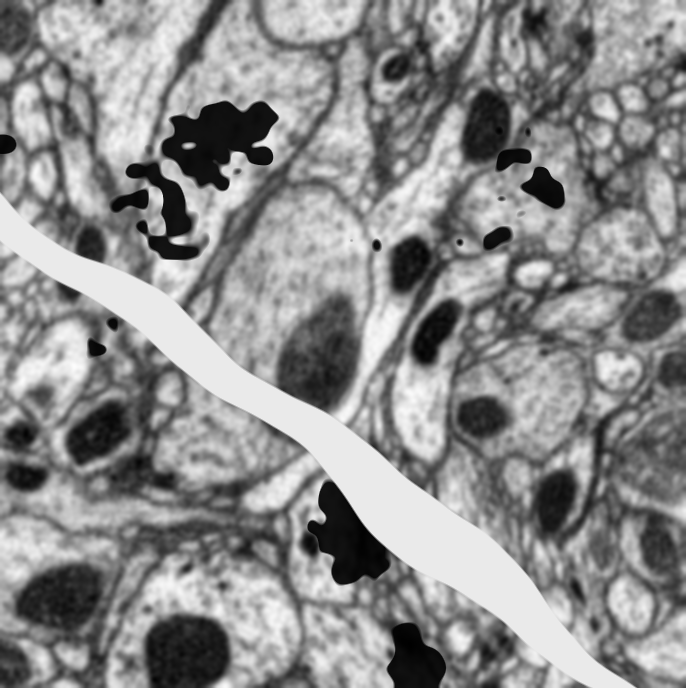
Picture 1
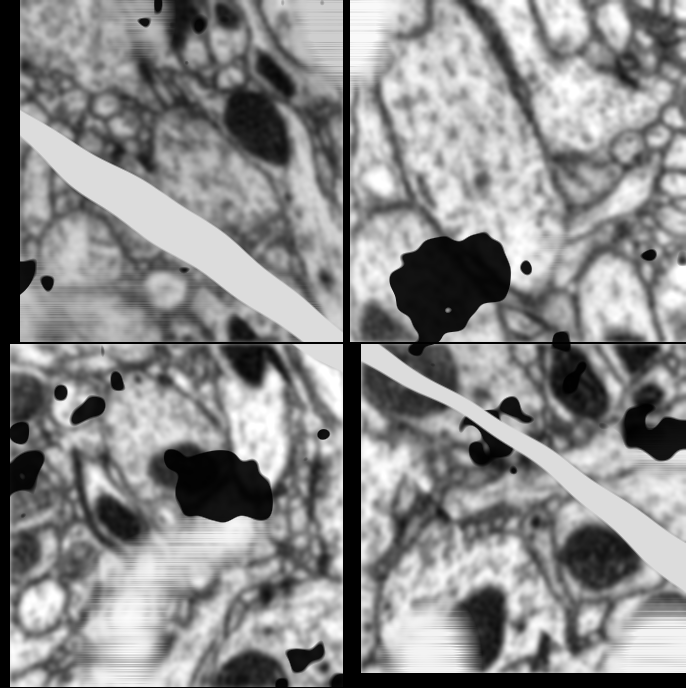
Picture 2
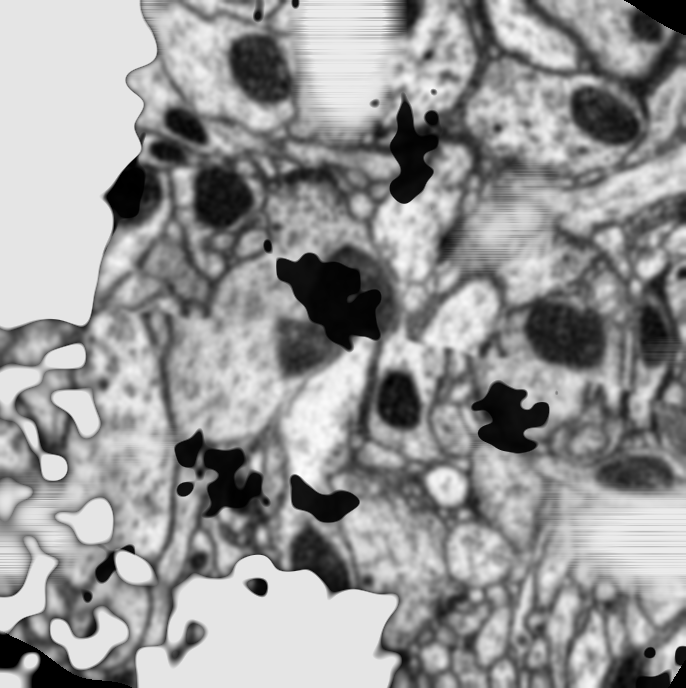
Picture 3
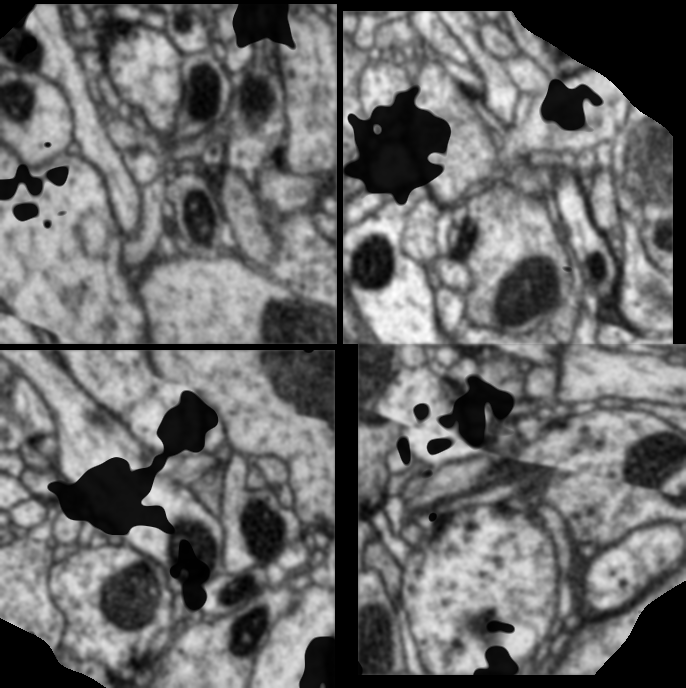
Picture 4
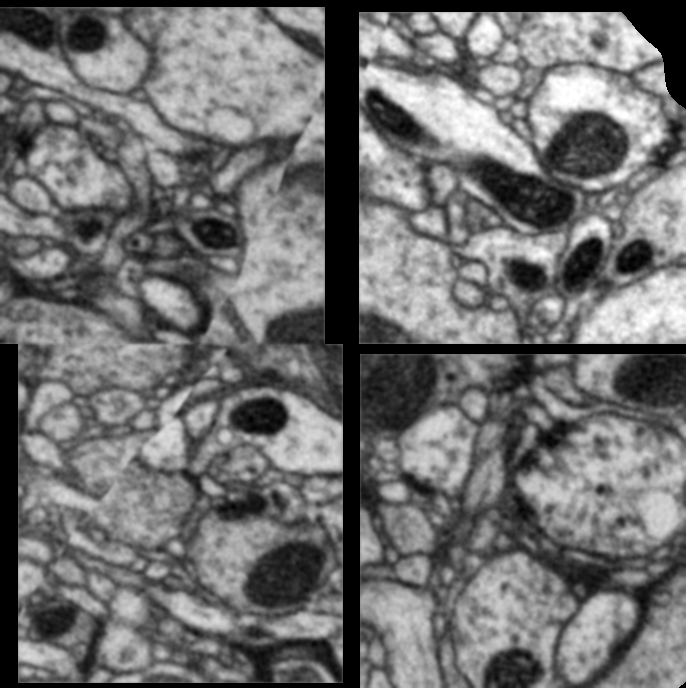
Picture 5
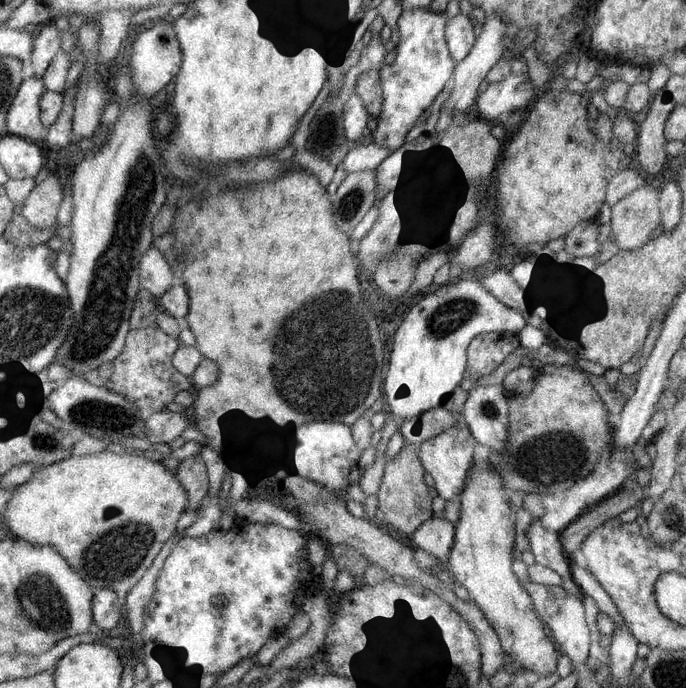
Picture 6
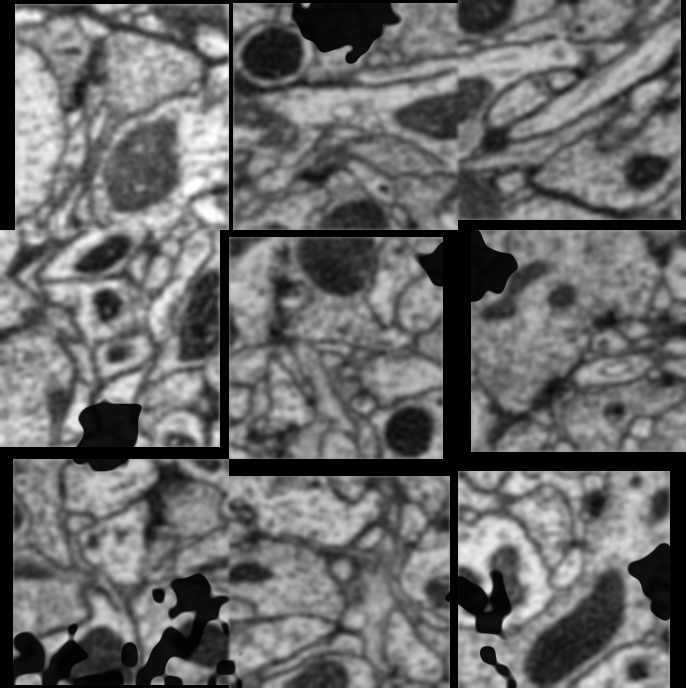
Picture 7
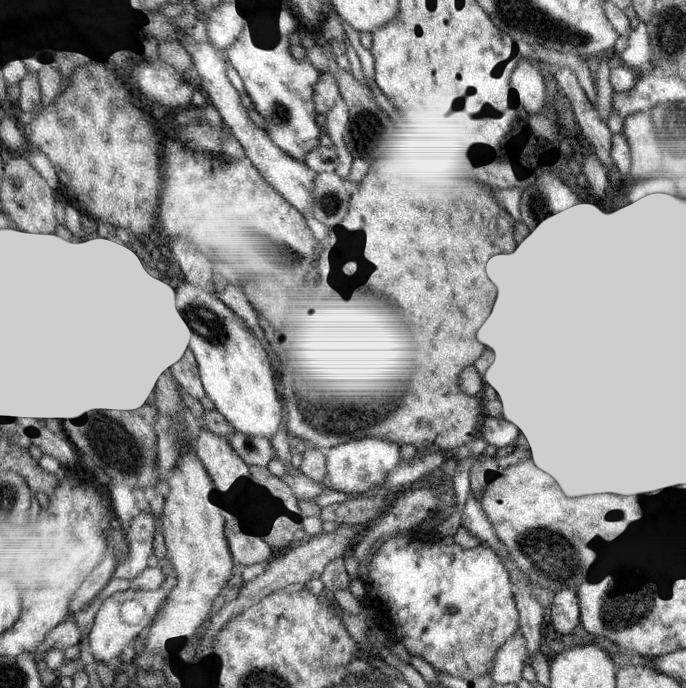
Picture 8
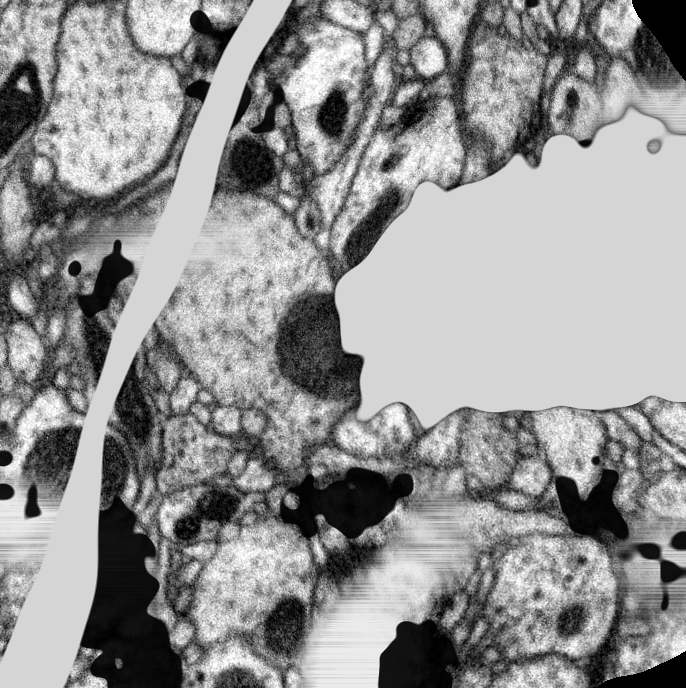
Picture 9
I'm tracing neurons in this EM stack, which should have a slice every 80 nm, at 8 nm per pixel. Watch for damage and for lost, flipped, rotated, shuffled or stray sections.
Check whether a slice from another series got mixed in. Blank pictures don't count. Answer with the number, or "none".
7

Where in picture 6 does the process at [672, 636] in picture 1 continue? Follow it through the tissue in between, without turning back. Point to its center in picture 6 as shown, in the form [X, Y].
[621, 558]

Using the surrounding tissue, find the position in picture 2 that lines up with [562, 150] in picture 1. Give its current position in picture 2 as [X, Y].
[179, 141]

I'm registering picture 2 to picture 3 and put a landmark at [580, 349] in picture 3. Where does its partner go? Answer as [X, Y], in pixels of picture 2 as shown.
[156, 466]

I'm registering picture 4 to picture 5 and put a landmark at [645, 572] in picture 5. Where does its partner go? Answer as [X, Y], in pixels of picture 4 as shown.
[570, 620]

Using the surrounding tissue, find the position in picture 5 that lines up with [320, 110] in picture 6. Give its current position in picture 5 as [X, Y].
[187, 139]

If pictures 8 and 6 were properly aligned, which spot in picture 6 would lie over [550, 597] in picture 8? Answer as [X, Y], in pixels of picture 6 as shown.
[122, 596]

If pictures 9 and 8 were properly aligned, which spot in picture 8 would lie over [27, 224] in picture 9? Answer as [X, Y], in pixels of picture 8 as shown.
[557, 127]

